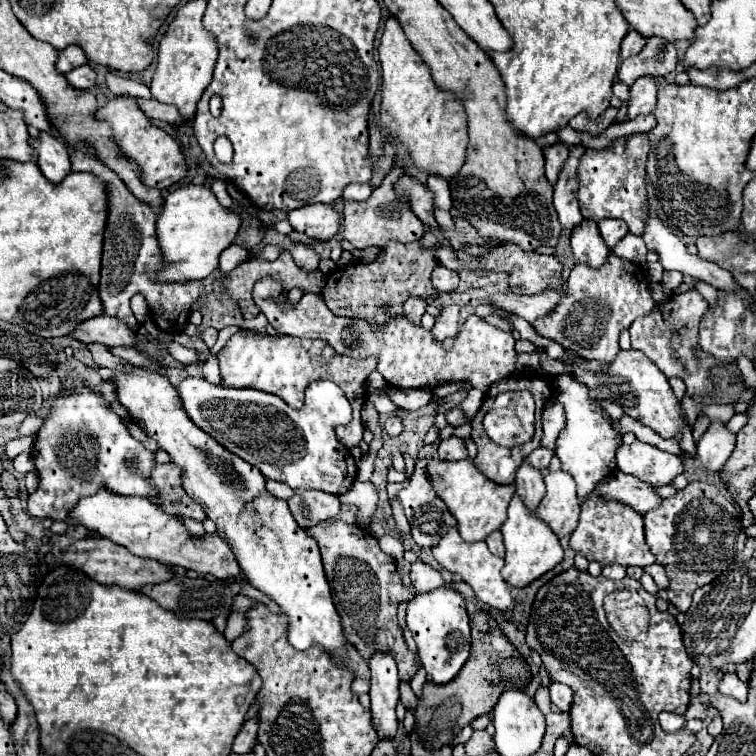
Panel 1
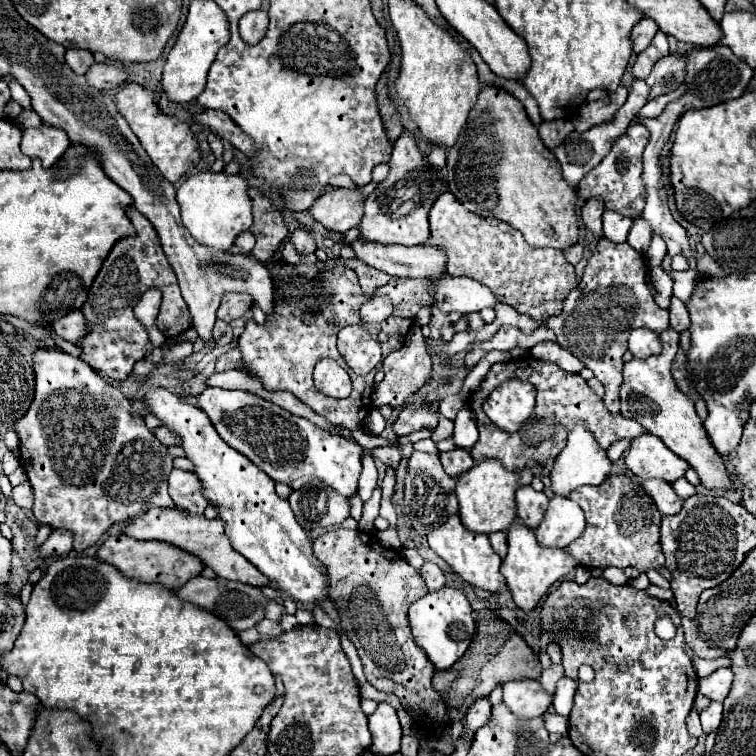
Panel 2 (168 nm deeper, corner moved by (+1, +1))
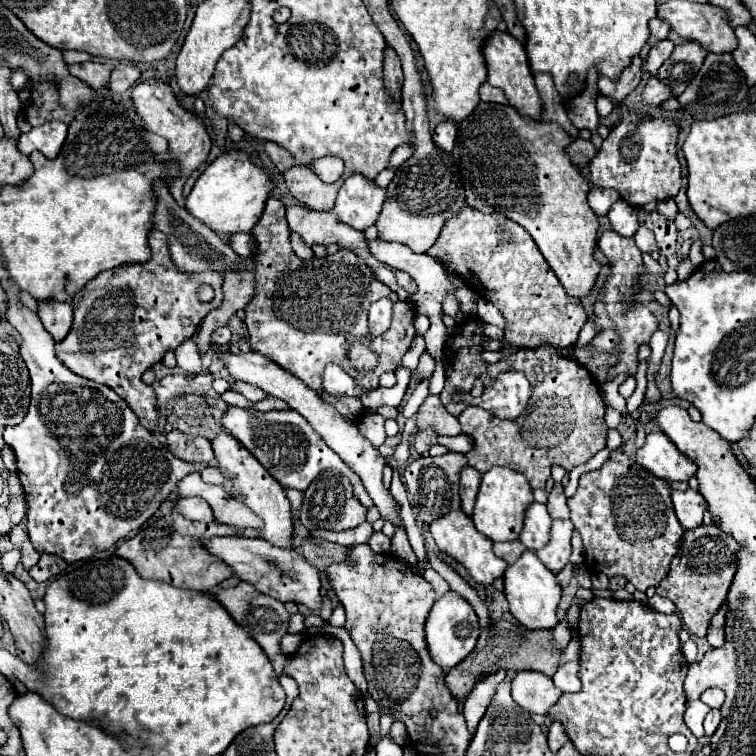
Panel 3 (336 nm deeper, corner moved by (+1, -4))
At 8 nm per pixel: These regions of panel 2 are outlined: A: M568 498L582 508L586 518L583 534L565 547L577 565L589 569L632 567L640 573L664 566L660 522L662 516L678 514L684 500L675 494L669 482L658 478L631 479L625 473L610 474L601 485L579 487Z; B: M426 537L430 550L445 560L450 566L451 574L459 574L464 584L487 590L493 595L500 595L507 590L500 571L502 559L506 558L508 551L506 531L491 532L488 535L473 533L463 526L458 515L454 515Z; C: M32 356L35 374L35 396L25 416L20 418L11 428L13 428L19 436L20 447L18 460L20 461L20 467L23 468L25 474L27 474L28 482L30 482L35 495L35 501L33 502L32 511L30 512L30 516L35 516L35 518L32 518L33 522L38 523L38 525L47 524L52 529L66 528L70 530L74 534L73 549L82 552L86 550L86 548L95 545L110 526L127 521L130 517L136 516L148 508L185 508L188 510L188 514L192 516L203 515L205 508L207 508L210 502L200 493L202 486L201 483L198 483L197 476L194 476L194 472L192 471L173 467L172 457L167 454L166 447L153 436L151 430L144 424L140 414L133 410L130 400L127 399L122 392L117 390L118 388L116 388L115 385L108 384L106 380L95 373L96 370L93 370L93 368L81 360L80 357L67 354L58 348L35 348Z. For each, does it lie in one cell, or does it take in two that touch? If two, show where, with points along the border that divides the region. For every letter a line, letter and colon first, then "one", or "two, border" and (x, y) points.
A: two, border (637, 480), (637, 485), (652, 500), (653, 505), (662, 515)
B: two, border (488, 535), (492, 549), (501, 559)
C: two, border (174, 469), (167, 477), (167, 490), (177, 507)

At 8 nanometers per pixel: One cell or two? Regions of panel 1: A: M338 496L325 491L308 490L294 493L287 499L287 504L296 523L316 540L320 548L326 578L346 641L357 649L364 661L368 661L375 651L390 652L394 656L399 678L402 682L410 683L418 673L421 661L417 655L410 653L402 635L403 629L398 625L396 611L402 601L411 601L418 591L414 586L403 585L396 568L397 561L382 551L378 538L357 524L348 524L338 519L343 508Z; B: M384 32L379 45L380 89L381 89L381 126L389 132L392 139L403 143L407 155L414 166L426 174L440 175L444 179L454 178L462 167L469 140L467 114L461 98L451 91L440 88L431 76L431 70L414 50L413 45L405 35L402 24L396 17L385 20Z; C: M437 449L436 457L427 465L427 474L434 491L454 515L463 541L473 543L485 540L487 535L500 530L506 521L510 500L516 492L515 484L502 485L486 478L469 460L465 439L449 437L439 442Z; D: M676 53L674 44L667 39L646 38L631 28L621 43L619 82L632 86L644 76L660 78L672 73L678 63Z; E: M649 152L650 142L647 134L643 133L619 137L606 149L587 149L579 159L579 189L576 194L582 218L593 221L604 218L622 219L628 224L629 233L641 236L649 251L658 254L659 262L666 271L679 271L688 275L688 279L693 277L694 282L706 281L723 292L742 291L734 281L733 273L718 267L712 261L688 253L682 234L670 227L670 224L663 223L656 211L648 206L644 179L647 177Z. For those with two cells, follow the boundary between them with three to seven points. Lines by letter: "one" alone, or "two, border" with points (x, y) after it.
A: two, border (337, 519), (321, 520), (304, 529)
B: one
C: two, border (435, 457), (441, 460), (468, 459)
D: two, border (647, 38), (640, 50), (622, 61)
E: two, border (647, 205), (644, 208), (644, 216), (642, 218), (644, 225), (643, 233), (640, 235)

